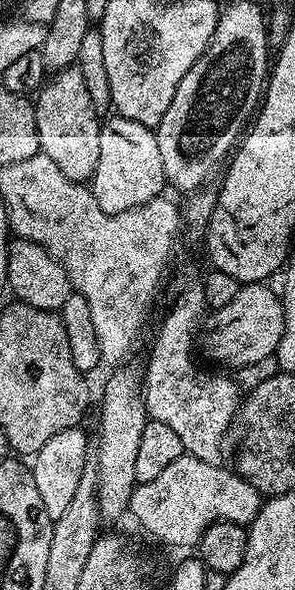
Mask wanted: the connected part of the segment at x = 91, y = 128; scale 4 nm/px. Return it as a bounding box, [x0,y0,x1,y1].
[35,68,102,183]

